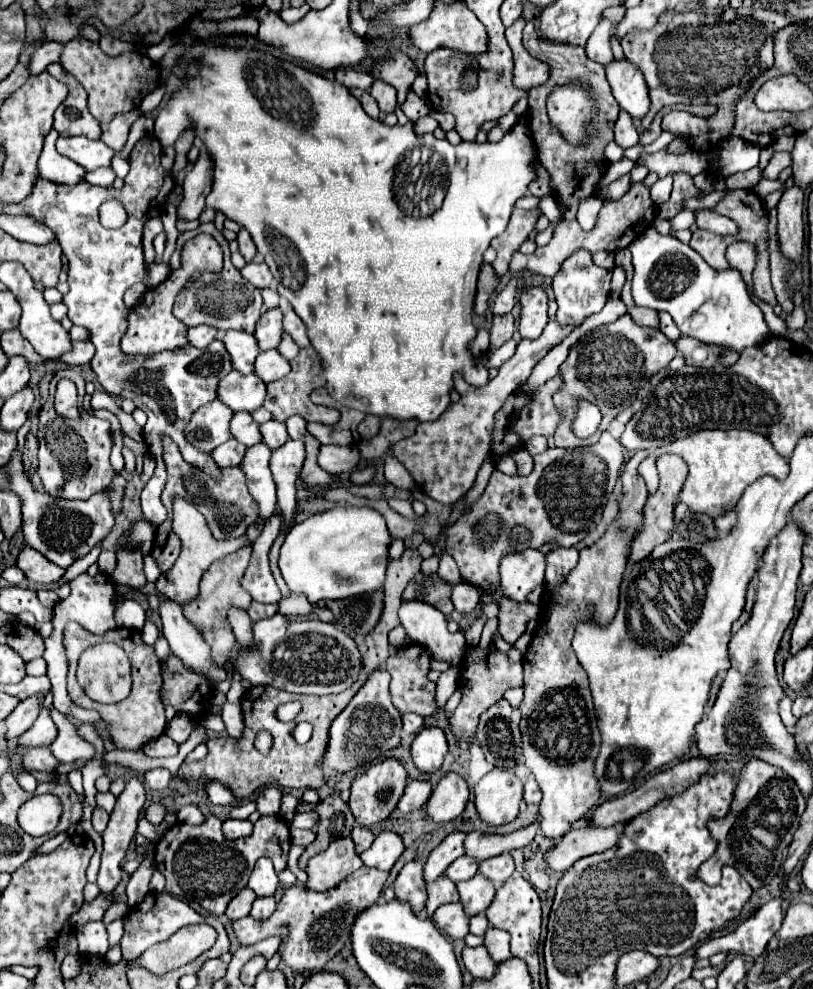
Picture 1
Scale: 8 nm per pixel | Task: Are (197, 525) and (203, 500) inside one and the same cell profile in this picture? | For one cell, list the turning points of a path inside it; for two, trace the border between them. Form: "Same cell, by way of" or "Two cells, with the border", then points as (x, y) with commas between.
Two cells, with the border (173, 496), (181, 495), (187, 502), (193, 504), (203, 514), (205, 520), (207, 520), (208, 527), (216, 539), (235, 539), (246, 535)

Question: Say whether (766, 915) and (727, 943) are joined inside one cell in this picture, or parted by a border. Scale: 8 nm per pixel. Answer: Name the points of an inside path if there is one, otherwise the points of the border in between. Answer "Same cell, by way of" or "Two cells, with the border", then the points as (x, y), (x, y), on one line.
Same cell, by way of (745, 926)

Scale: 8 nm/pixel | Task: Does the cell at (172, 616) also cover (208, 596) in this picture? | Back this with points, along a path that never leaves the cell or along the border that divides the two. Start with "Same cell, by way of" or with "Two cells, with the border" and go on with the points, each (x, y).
Two cells, with the border (182, 605), (183, 614), (187, 617), (187, 620), (194, 624), (195, 628), (198, 628), (203, 640), (206, 640), (210, 646), (211, 658)

